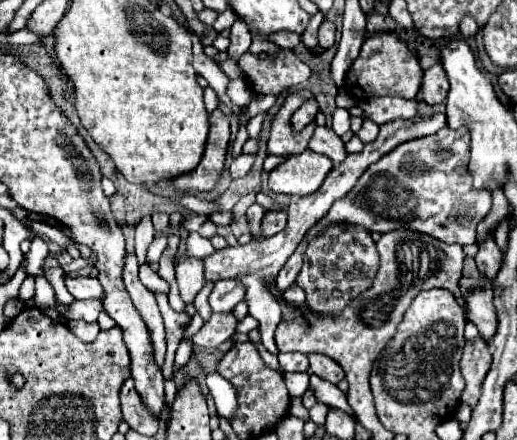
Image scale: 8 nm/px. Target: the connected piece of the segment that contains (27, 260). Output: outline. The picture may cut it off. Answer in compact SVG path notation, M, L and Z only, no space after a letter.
M36 238L32 242L32 248L30 252L24 256L24 262L20 264L28 276L34 276L34 278L40 278L44 274L44 260L48 256L48 246L46 242L42 242L40 238Z

